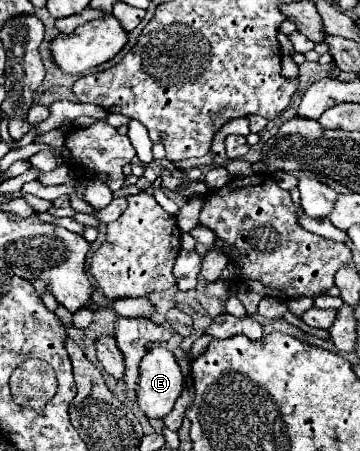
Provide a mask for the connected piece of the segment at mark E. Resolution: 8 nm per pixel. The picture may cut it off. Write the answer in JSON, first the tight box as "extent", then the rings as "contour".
{"extent":[138,346,184,418],"contour":[[[152,346],[140,362],[138,406],[148,418],[164,418],[172,412],[184,390],[184,376],[174,354],[164,346]]]}

